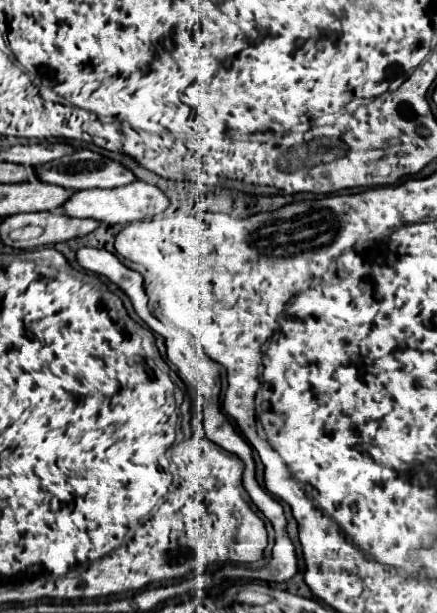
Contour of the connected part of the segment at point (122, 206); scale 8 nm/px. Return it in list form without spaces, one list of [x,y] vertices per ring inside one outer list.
[[[135,181],[133,185],[123,185],[123,187],[115,187],[115,189],[85,189],[85,191],[75,191],[75,195],[63,205],[63,211],[69,217],[89,217],[89,219],[99,219],[103,223],[133,223],[133,221],[141,221],[147,217],[153,217],[157,213],[163,213],[169,207],[169,199],[167,195],[157,189],[155,185],[143,183],[143,181]]]

